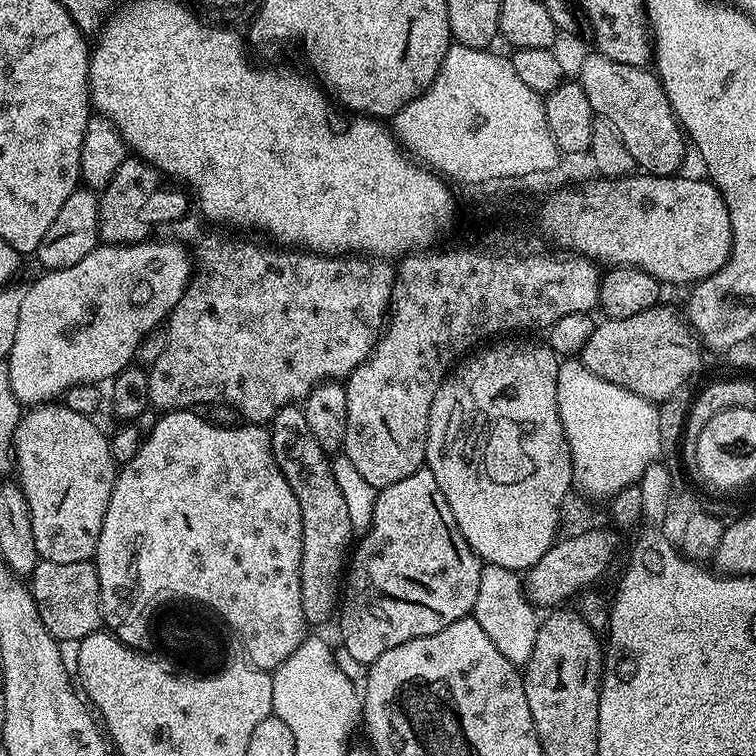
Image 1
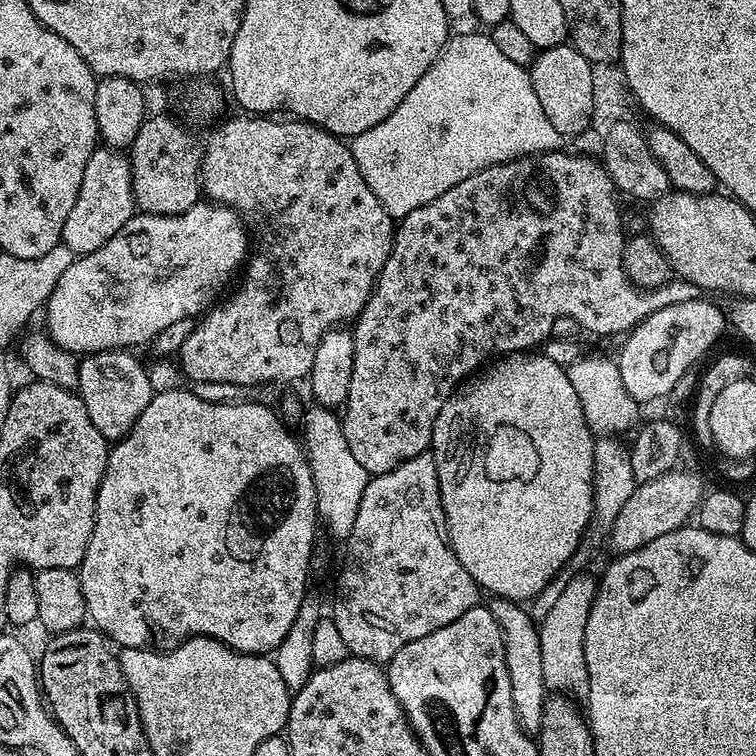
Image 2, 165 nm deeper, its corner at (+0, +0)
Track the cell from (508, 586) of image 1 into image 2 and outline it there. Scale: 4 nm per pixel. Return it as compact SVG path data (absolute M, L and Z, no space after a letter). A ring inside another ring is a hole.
M496 598L491 601L490 607L502 630L504 661L506 674L510 674L510 698L514 698L514 714L524 732L539 733L544 702L550 691L543 682L538 624L532 620L529 609L523 603Z

